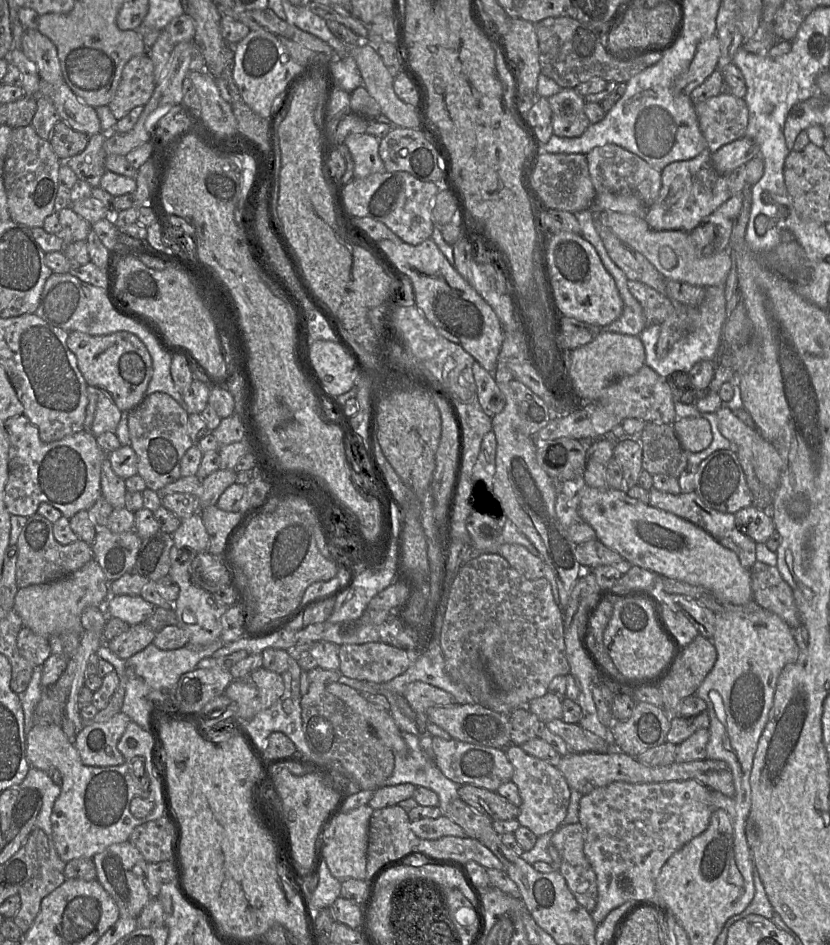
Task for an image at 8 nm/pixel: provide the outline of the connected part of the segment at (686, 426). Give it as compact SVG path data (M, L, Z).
M685 417L673 422L675 433L686 451L699 452L712 441L709 421L705 418Z

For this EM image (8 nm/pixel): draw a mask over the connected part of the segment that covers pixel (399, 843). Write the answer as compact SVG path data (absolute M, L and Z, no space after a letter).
M399 805L374 810L368 831L366 878L367 886L371 883L377 871L384 865L404 856L408 853L417 852L416 846L419 838L410 828L410 819Z

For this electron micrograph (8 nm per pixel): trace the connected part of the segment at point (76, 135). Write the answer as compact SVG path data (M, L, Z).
M60 120L52 130L50 144L60 160L68 160L87 147L89 138L88 134L77 131L65 121Z

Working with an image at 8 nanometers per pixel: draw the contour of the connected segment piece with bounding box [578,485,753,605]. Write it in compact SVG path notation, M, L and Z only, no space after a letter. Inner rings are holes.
M582 485L578 490L578 513L596 532L597 539L618 552L624 559L661 577L702 586L734 605L753 601L750 569L744 568L738 555L720 544L708 532L673 513L658 509L630 497L620 489L599 489Z

